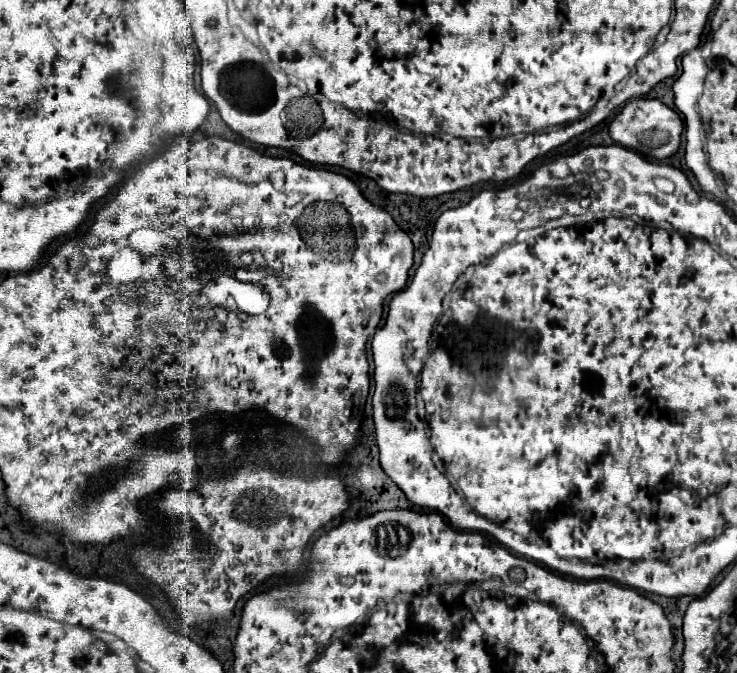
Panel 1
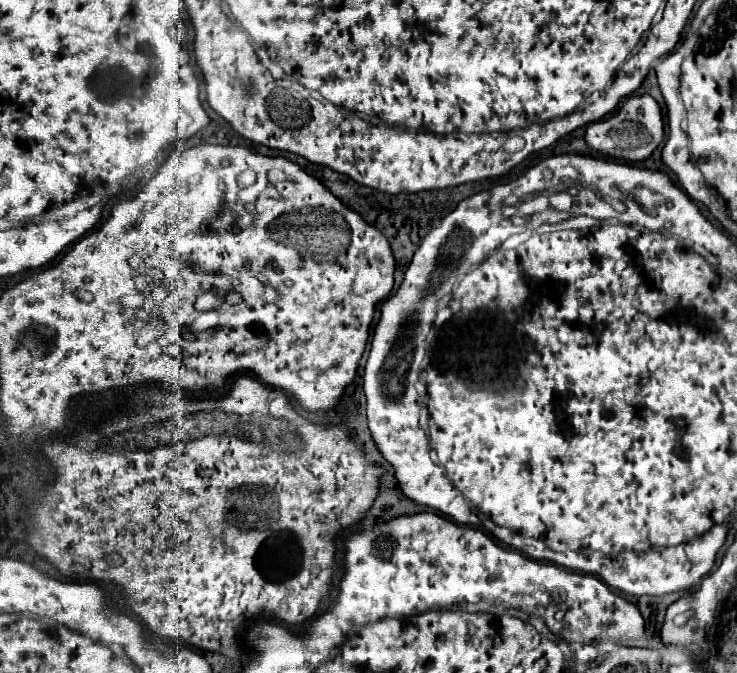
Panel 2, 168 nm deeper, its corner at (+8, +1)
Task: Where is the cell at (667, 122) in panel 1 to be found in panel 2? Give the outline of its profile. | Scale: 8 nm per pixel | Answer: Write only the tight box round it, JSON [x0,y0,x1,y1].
[586,95,664,161]

